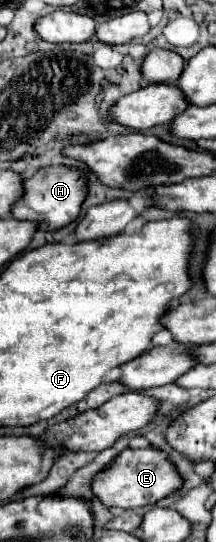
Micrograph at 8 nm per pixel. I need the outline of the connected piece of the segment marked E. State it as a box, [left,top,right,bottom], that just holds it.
[93,448,183,508]

